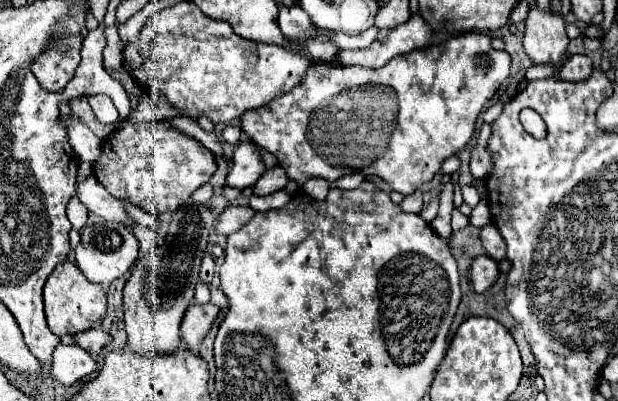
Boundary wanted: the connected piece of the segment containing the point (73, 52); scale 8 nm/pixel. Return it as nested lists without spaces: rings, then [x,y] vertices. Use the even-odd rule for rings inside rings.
[[[81,34],[57,38],[55,46],[49,46],[31,62],[31,72],[45,90],[57,92],[73,78],[81,60],[82,42]]]

